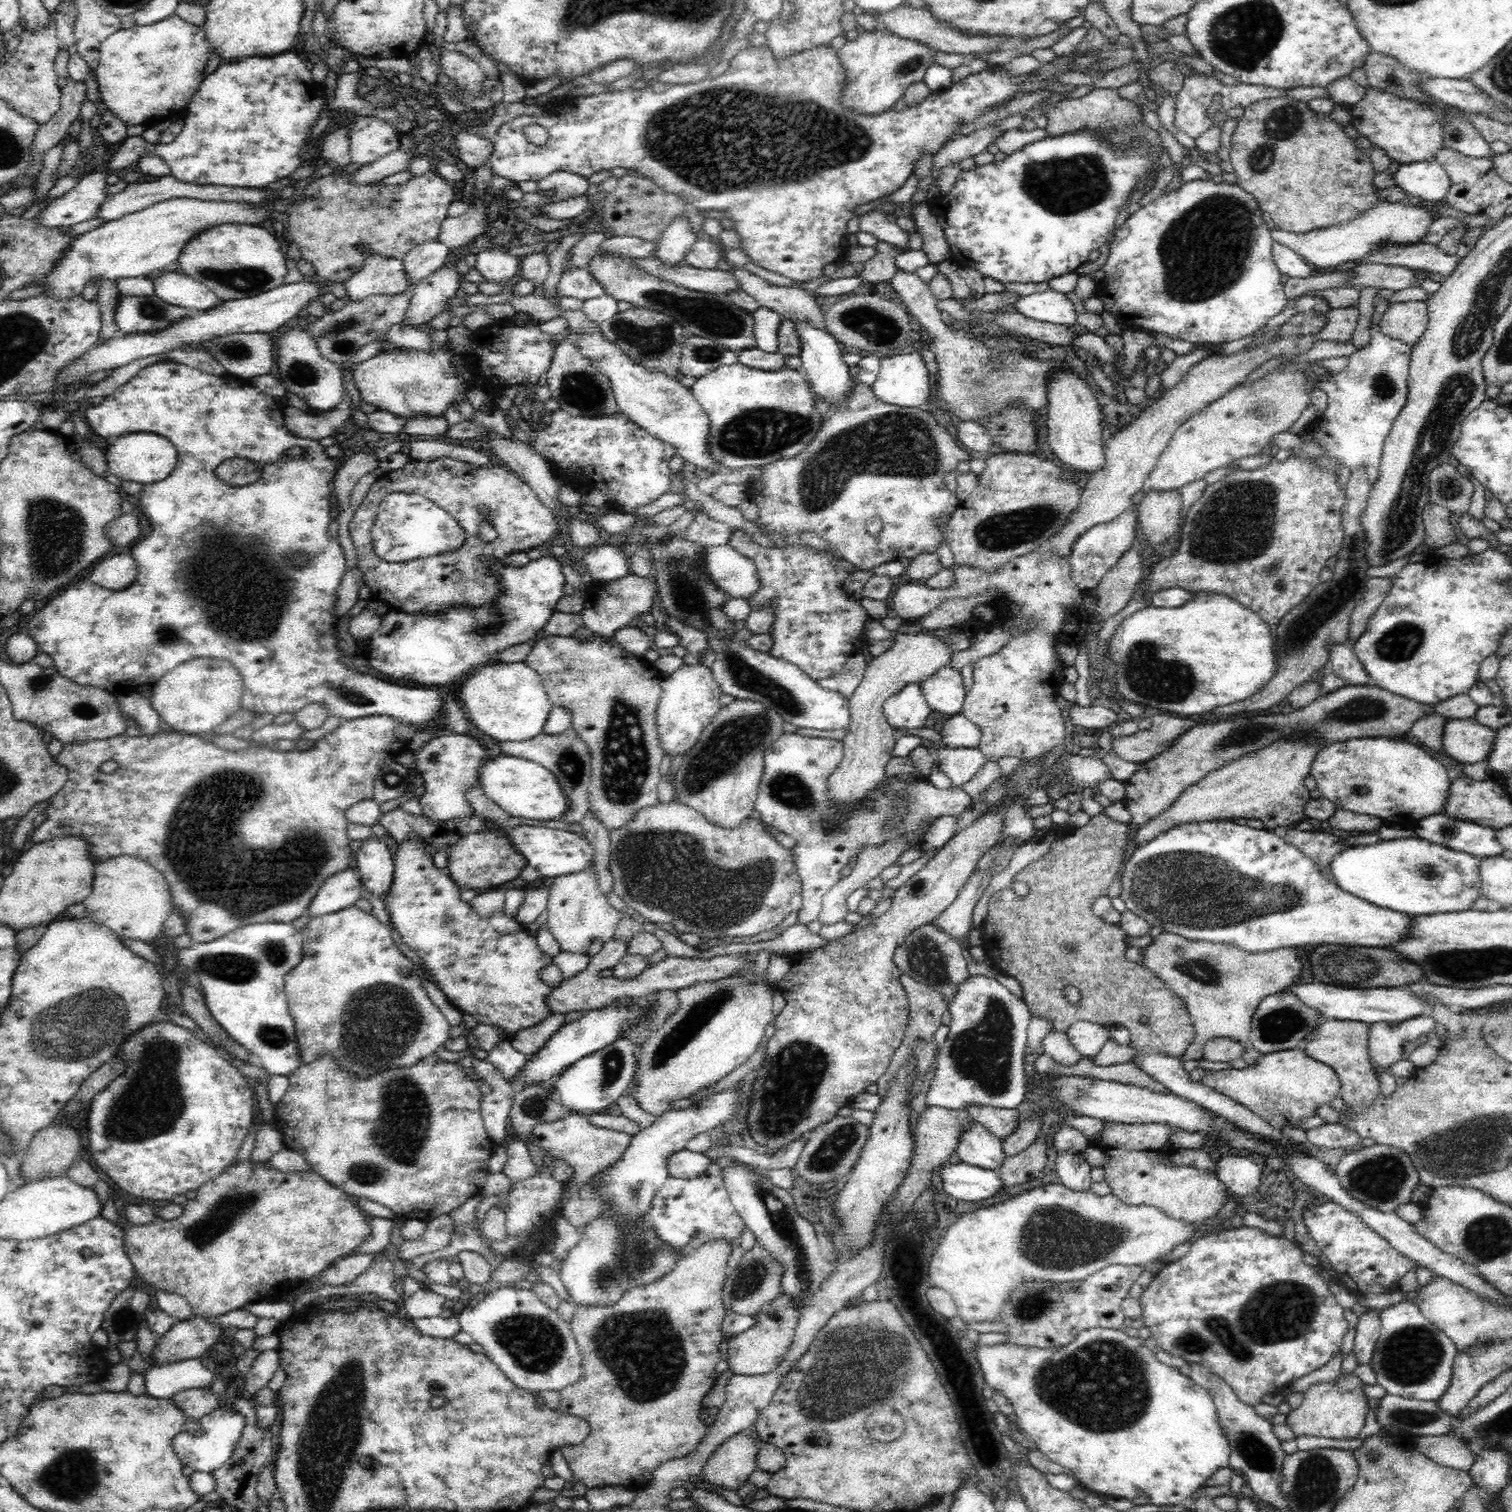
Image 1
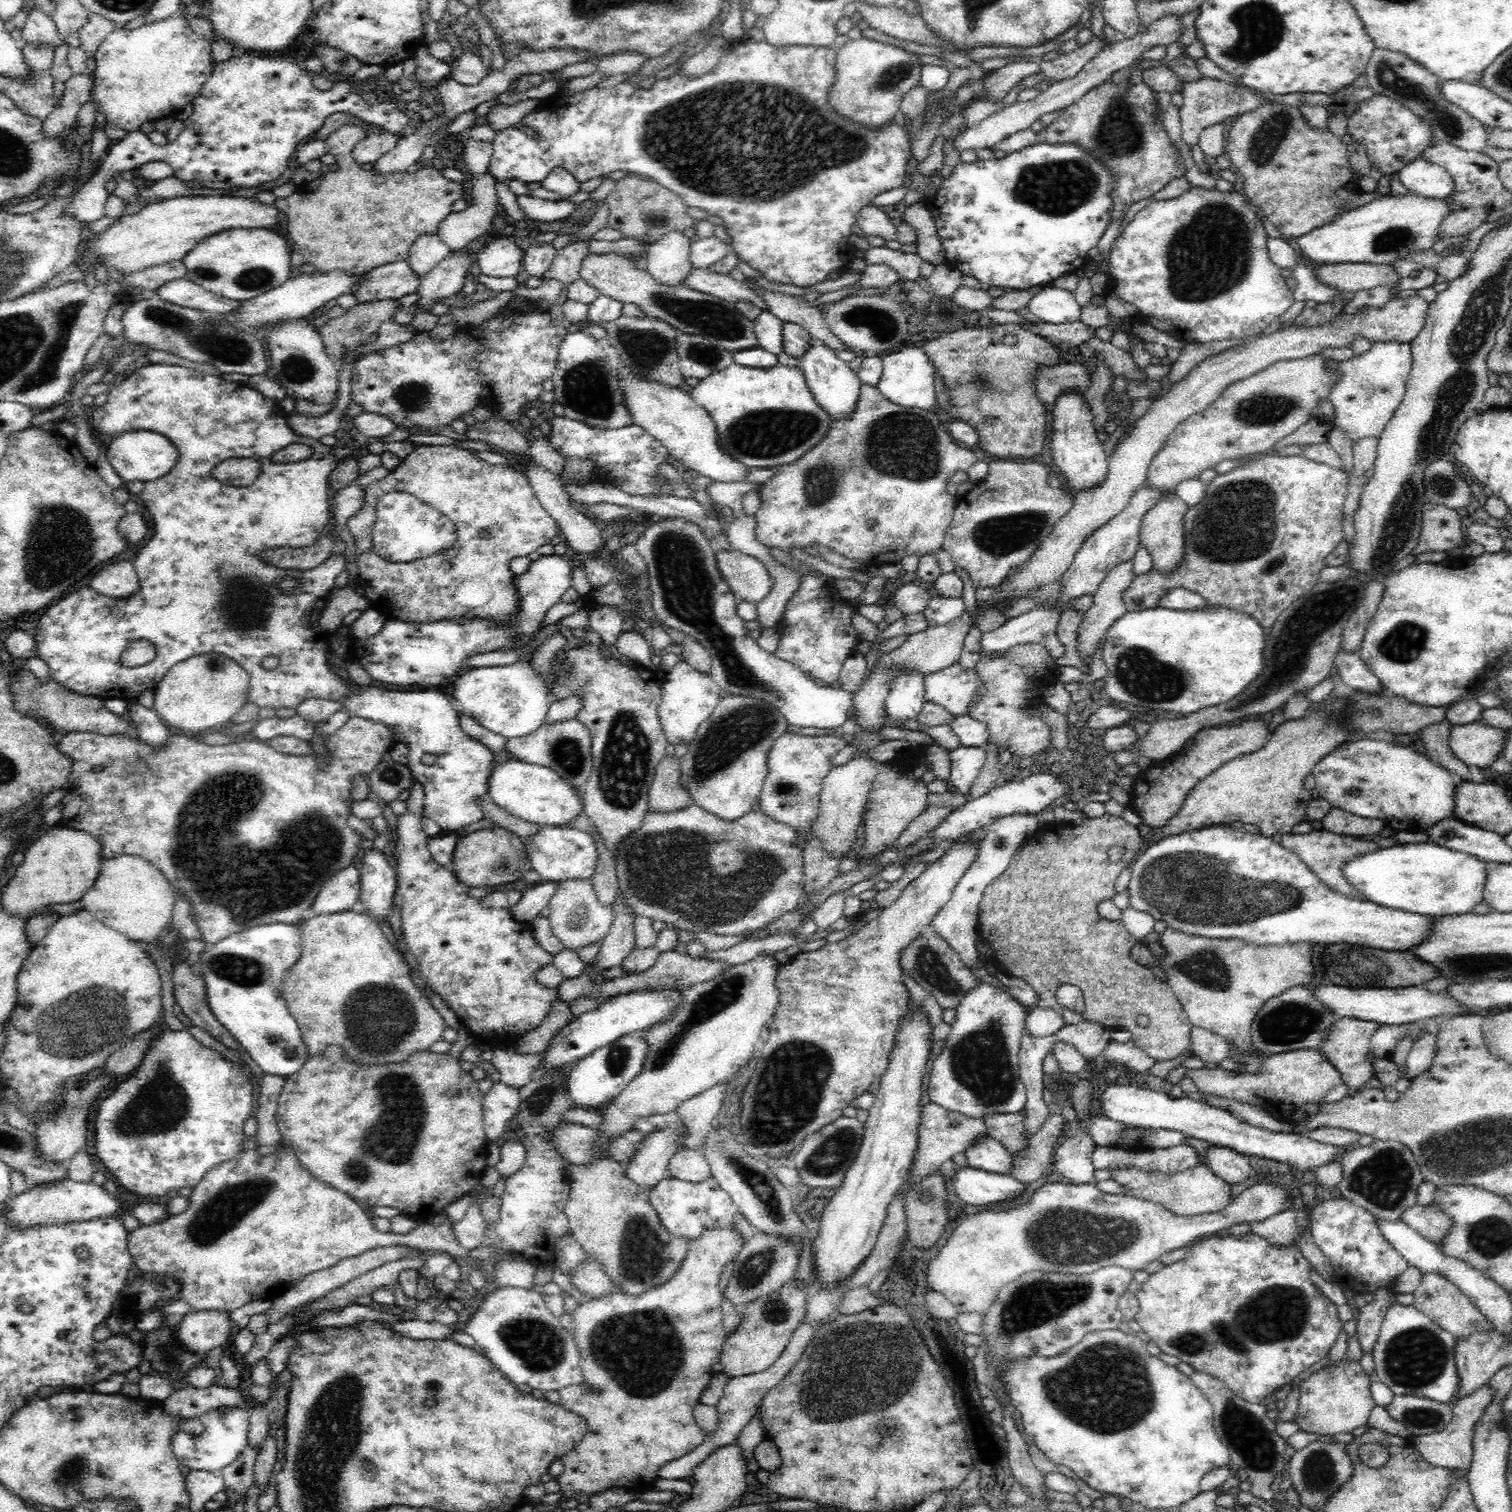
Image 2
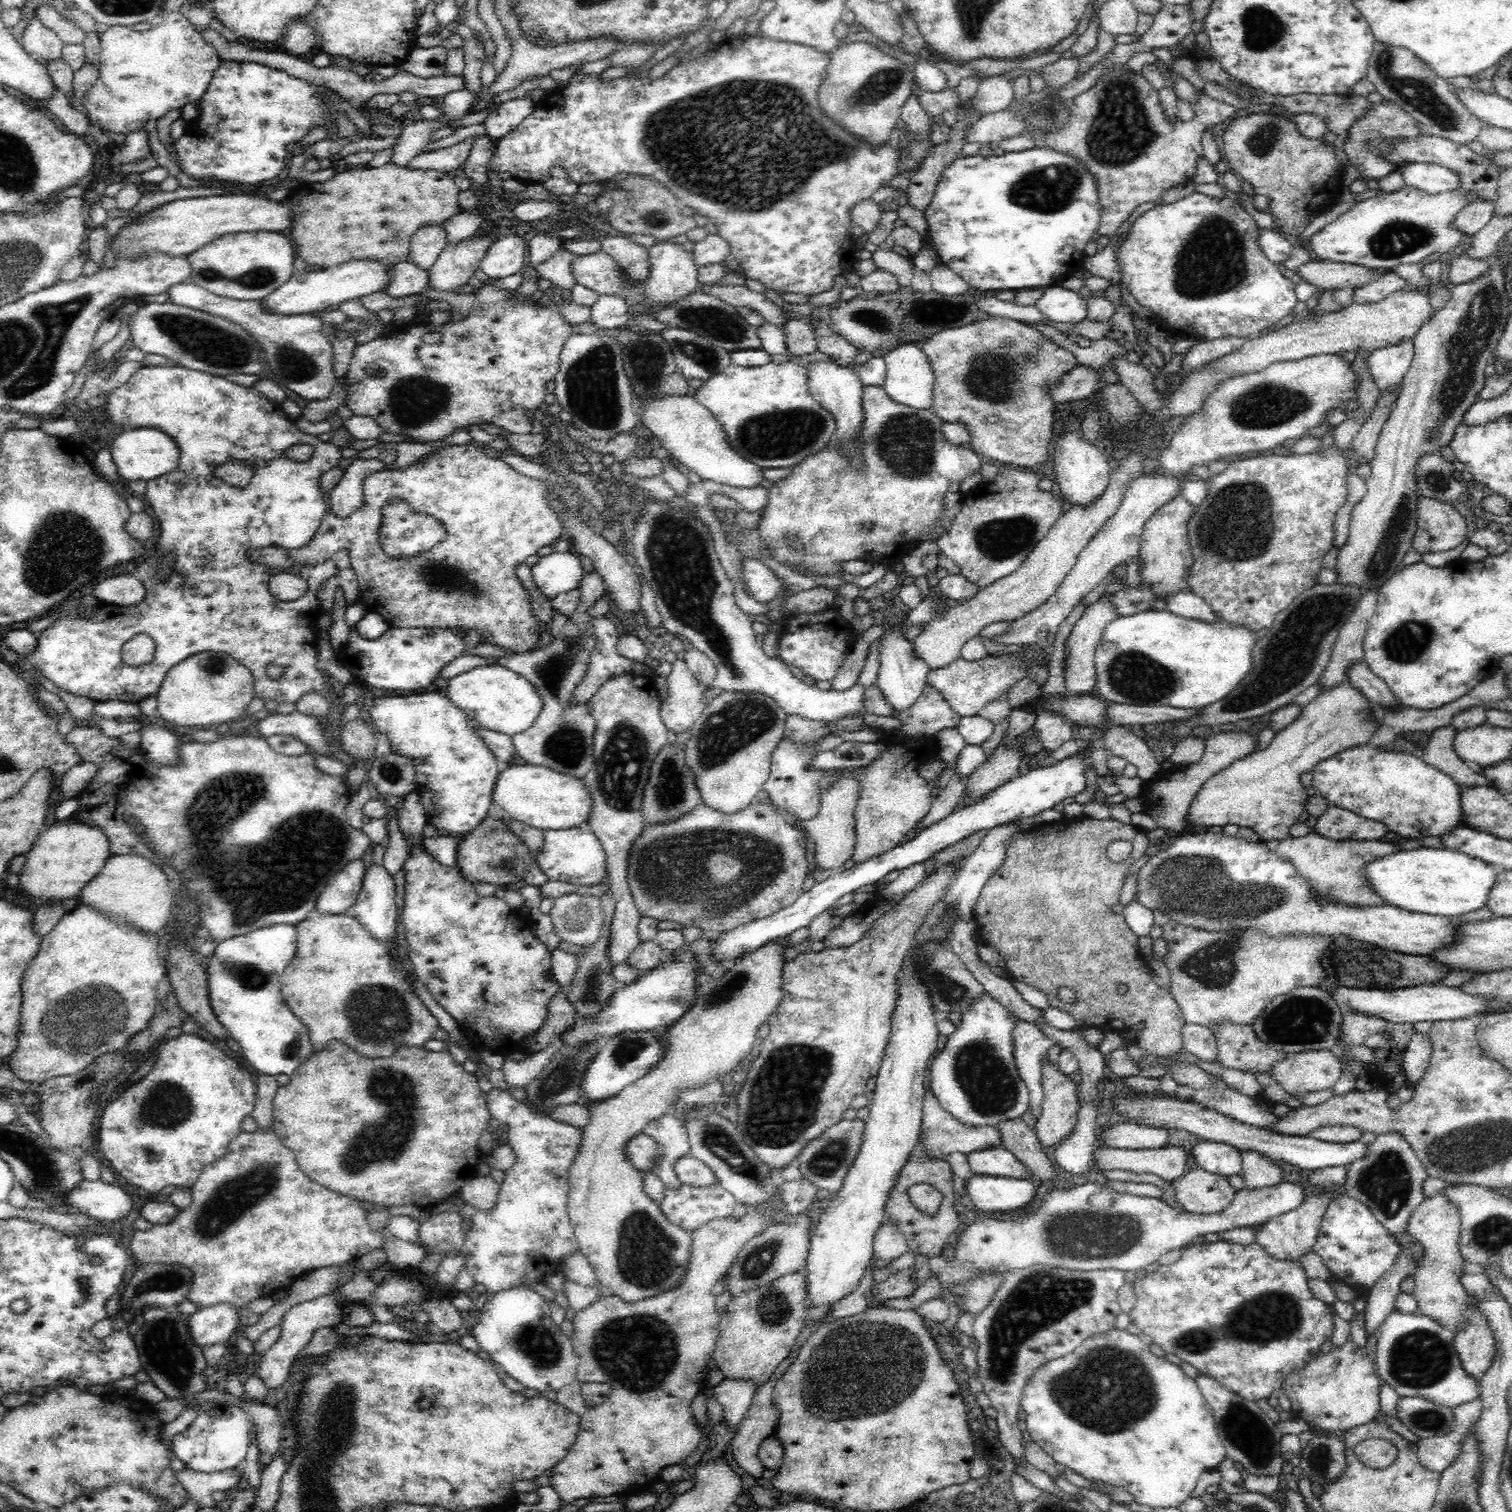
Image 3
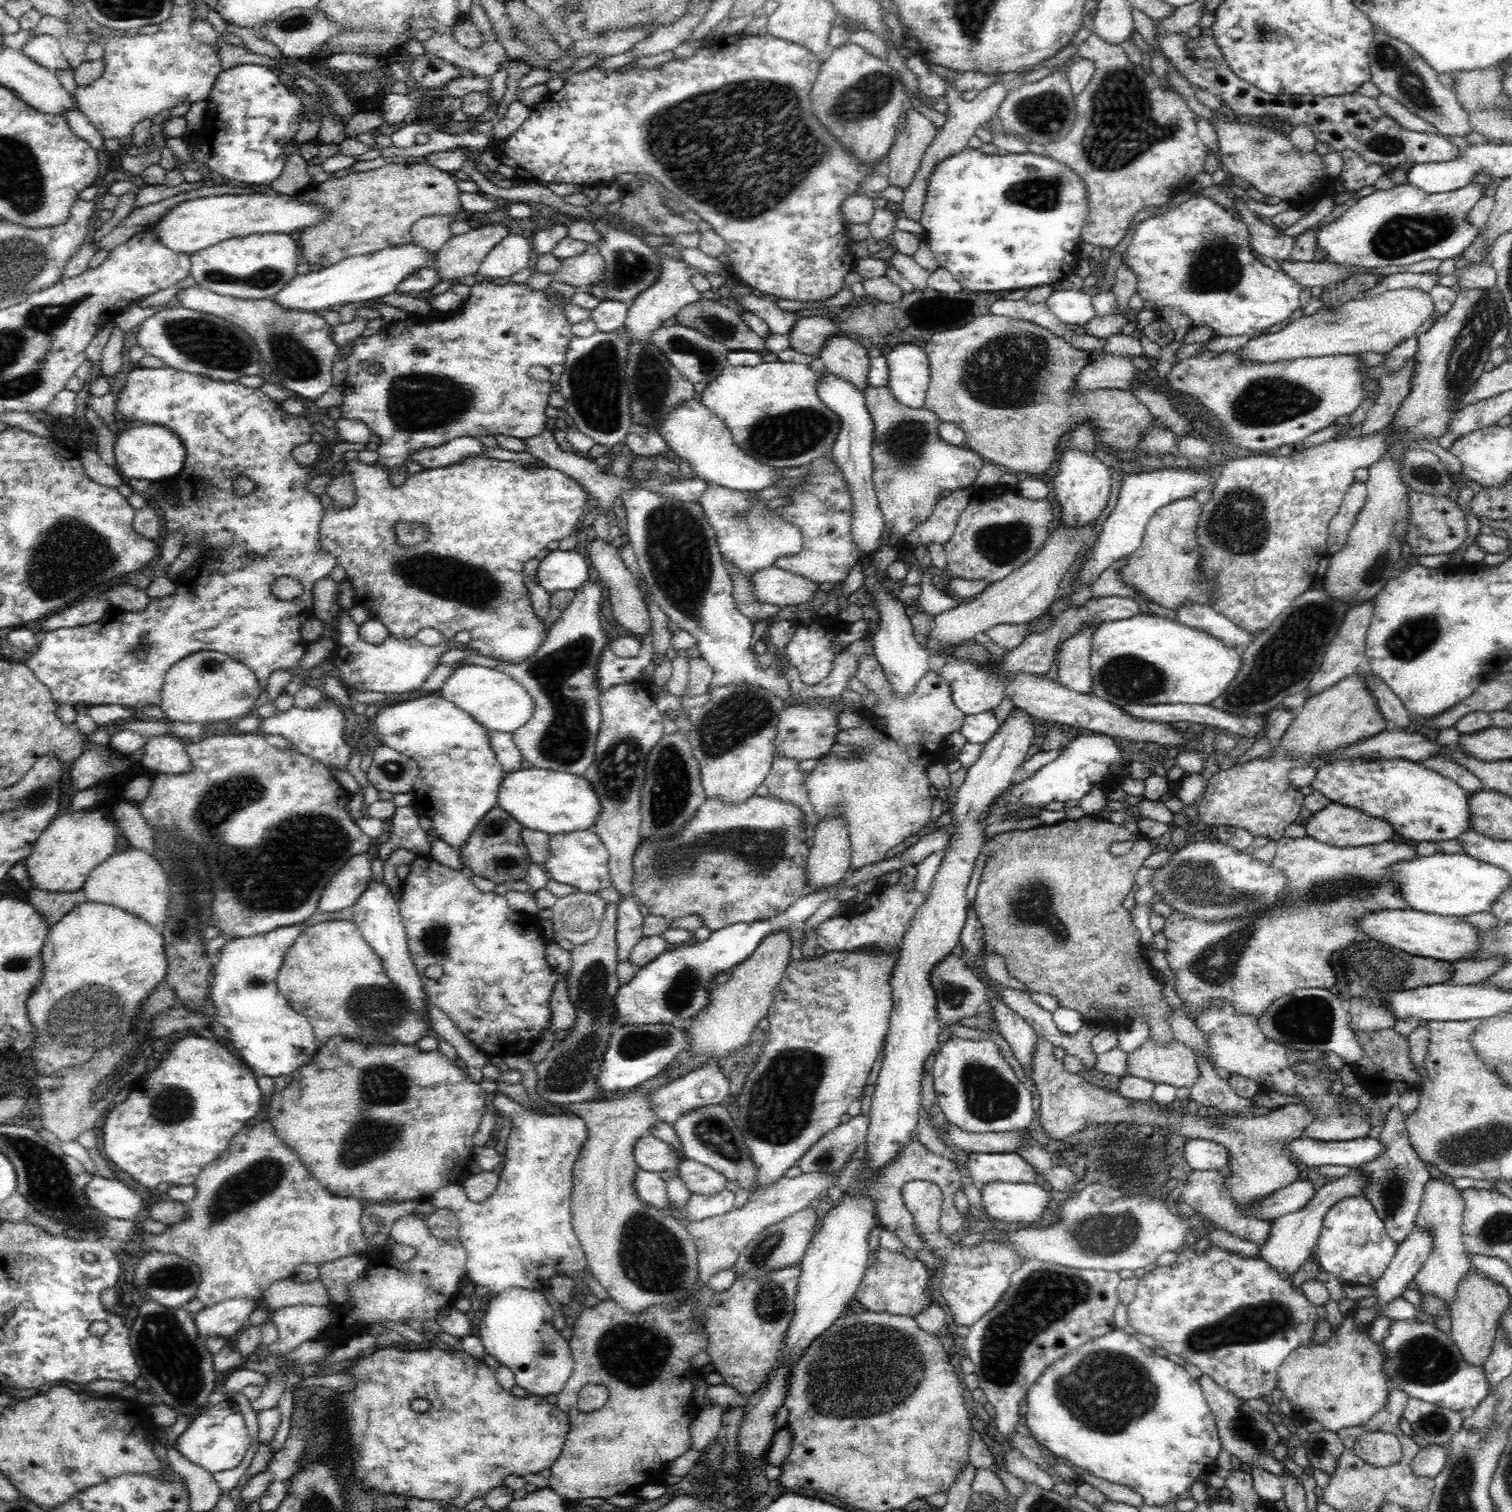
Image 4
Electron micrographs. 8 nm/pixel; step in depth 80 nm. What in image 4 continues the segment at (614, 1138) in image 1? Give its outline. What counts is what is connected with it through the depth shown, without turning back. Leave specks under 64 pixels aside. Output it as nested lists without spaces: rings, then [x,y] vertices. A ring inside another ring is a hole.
[[[642,1135],[634,1142],[632,1148],[635,1164],[640,1170],[662,1173],[663,1171],[677,1172],[678,1166],[683,1158],[675,1158],[672,1155],[670,1145],[650,1135]]]

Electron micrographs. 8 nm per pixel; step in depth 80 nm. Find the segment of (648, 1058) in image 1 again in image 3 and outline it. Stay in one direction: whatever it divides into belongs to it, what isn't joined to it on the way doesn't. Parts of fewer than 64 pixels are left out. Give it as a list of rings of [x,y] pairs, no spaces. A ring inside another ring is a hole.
[[[766,943],[758,950],[750,952],[742,960],[737,961],[733,968],[724,972],[719,978],[705,978],[698,982],[696,984],[696,990],[694,990],[694,1002],[692,1002],[692,1006],[690,1006],[680,1018],[677,1018],[676,1022],[672,1022],[670,1026],[660,1028],[659,1031],[656,1031],[656,1037],[658,1037],[658,1041],[660,1041],[660,1045],[662,1045],[664,1052],[662,1052],[662,1058],[660,1058],[658,1062],[652,1064],[652,1070],[648,1070],[648,1072],[646,1072],[642,1078],[638,1078],[636,1082],[624,1086],[616,1096],[606,1099],[605,1101],[587,1105],[591,1114],[591,1119],[582,1129],[581,1147],[569,1169],[567,1214],[569,1215],[569,1220],[576,1241],[578,1242],[579,1250],[588,1259],[590,1266],[596,1273],[597,1279],[606,1294],[611,1293],[620,1297],[620,1299],[626,1303],[634,1303],[641,1299],[661,1294],[662,1290],[670,1290],[670,1288],[678,1286],[678,1282],[684,1278],[684,1272],[688,1270],[688,1256],[690,1256],[690,1248],[692,1245],[691,1234],[668,1222],[668,1220],[664,1218],[664,1214],[660,1211],[658,1204],[652,1201],[652,1199],[644,1193],[643,1176],[641,1176],[639,1171],[634,1168],[634,1166],[631,1166],[630,1162],[626,1159],[626,1155],[624,1155],[624,1146],[626,1142],[628,1142],[628,1138],[632,1138],[635,1134],[638,1134],[638,1132],[642,1132],[644,1124],[648,1124],[651,1120],[656,1120],[656,1118],[660,1118],[664,1116],[664,1114],[672,1112],[673,1106],[677,1103],[679,1096],[685,1090],[697,1089],[716,1079],[720,1080],[722,1076],[731,1073],[751,1053],[752,1047],[758,1038],[756,1035],[758,1028],[760,1028],[764,1022],[768,1022],[771,1014],[776,1010],[783,996],[781,989],[782,977],[780,977],[780,974],[782,974],[782,968],[785,964],[783,958],[784,949],[784,947],[777,946],[776,944]]]

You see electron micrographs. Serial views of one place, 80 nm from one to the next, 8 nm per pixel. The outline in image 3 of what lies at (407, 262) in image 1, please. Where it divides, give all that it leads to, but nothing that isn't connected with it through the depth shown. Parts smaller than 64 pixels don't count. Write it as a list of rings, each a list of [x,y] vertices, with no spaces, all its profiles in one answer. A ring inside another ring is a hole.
[[[441,225],[423,228],[416,232],[409,244],[408,259],[417,268],[429,272],[450,242],[451,235]]]

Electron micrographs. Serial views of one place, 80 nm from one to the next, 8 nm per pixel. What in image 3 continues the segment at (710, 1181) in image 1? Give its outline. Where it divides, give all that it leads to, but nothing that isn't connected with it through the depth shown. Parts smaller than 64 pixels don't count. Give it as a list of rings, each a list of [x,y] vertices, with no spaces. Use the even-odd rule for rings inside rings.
[[[718,1182],[706,1187],[694,1187],[686,1184],[681,1184],[680,1187],[676,1188],[665,1187],[664,1197],[658,1202],[664,1218],[673,1226],[678,1226],[689,1234],[700,1230],[702,1226],[708,1225],[708,1222],[730,1217],[734,1212],[736,1204],[733,1195],[721,1187]]]

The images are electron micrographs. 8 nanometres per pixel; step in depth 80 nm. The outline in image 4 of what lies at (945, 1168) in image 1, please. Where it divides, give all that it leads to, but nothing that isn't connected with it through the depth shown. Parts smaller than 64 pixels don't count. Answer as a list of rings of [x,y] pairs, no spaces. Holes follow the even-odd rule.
[[[996,1182],[979,1189],[985,1214],[1002,1225],[1024,1222],[1026,1226],[1040,1224],[1050,1208],[1050,1196],[1041,1182]]]

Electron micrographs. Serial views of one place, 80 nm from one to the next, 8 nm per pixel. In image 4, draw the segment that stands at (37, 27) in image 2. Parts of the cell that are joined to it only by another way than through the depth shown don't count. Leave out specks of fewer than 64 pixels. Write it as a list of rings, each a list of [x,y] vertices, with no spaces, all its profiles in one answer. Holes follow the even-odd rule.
[[[33,32],[22,51],[28,58],[45,66],[49,71],[54,71],[56,68],[58,70],[71,68],[64,58],[59,40],[52,35]]]

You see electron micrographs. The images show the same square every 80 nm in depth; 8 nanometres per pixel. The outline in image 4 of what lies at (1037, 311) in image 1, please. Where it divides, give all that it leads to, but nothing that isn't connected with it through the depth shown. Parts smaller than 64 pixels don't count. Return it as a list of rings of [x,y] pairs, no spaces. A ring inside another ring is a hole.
[[[1053,289],[1052,294],[1044,303],[1048,311],[1052,311],[1060,322],[1067,326],[1078,325],[1080,328],[1091,318],[1094,318],[1094,307],[1086,289],[1057,290]]]

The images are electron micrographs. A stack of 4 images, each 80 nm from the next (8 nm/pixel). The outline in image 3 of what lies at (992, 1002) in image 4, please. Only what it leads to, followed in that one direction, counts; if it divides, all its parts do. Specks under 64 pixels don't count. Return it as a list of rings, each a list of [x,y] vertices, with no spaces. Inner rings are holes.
[[[1018,1021],[1012,1033],[1014,1058],[1017,1071],[1028,1089],[1028,1108],[1034,1118],[1042,1114],[1044,1087],[1042,1086],[1043,1060],[1048,1050],[1057,1042],[1048,1038],[1038,1026],[1026,1021]]]

